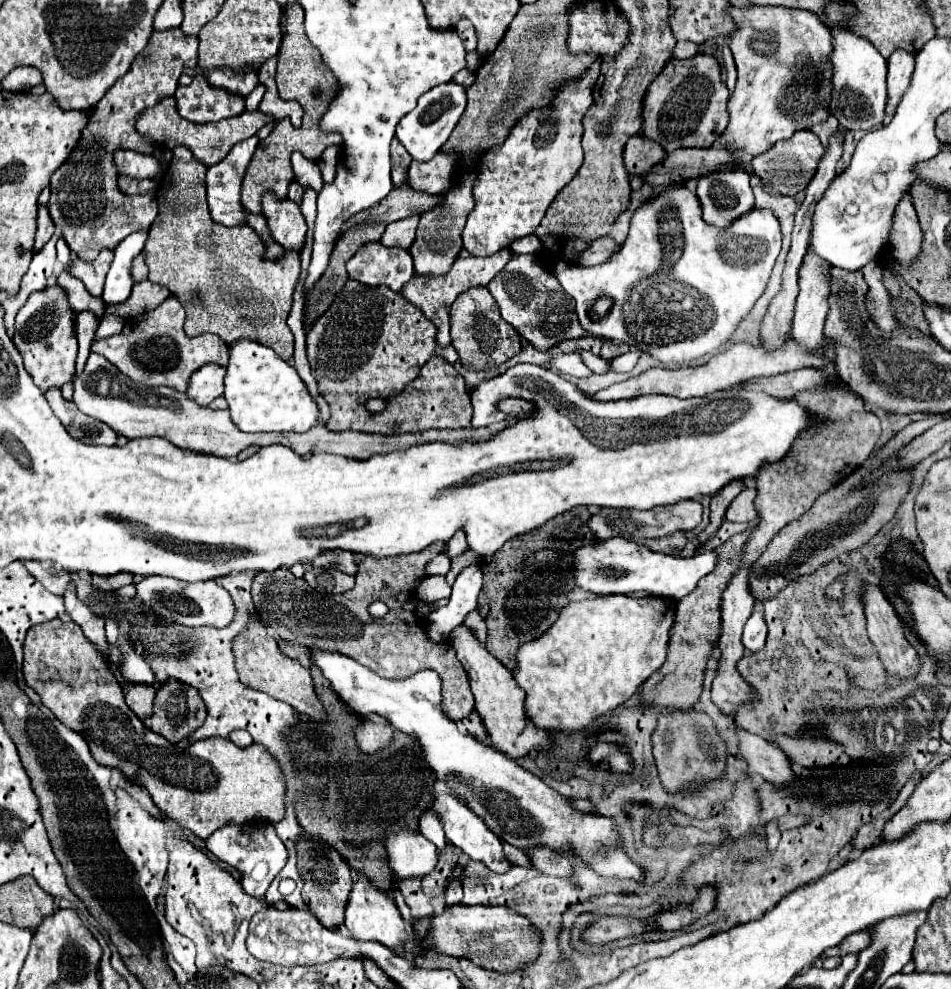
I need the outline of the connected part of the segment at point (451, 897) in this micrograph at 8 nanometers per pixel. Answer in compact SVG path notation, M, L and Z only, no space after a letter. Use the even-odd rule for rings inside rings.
M455 882L455 884L447 890L447 894L445 894L445 906L449 908L449 906L459 906L459 904L463 904L463 890L461 890L461 886Z

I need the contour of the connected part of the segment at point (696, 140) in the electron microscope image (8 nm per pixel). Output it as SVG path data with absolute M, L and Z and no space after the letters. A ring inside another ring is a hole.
M709 54L667 62L665 70L647 88L643 100L643 136L659 142L667 152L677 148L709 148L729 122L729 90L721 82L719 62Z

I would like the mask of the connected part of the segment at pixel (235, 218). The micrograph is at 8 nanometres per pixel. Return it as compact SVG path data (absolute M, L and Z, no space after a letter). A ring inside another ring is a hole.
M257 136L237 143L227 154L227 156L213 166L207 167L206 172L206 188L207 188L207 204L209 204L209 212L213 222L223 224L223 226L239 226L239 224L247 224L245 214L243 214L243 206L241 206L241 185L246 169L259 143Z

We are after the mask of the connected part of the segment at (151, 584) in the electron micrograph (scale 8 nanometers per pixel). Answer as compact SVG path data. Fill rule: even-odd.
M145 576L135 586L137 586L137 596L135 596L137 606L141 606L147 612L155 612L157 616L161 616L165 620L183 624L183 626L225 628L235 618L235 604L233 604L229 592L215 580L189 584L189 582L165 578L165 576Z

